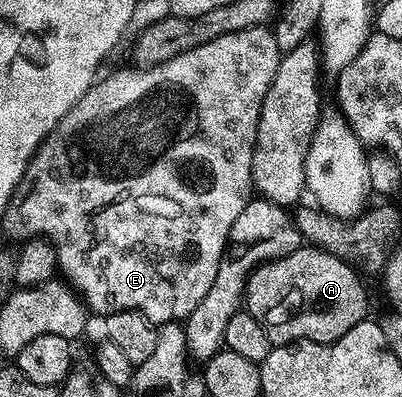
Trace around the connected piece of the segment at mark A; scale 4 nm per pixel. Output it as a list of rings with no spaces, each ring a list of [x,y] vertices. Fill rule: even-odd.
[[[303,245],[279,259],[259,263],[244,279],[244,309],[262,326],[272,345],[335,343],[352,325],[367,318],[366,291],[349,262],[319,247]]]

